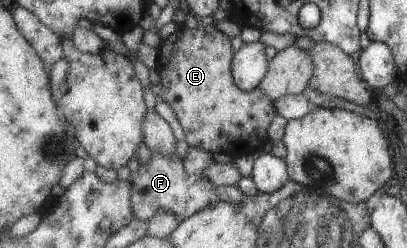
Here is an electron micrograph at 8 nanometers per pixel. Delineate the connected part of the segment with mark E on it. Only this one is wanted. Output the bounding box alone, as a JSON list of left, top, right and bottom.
[154,22,276,156]

